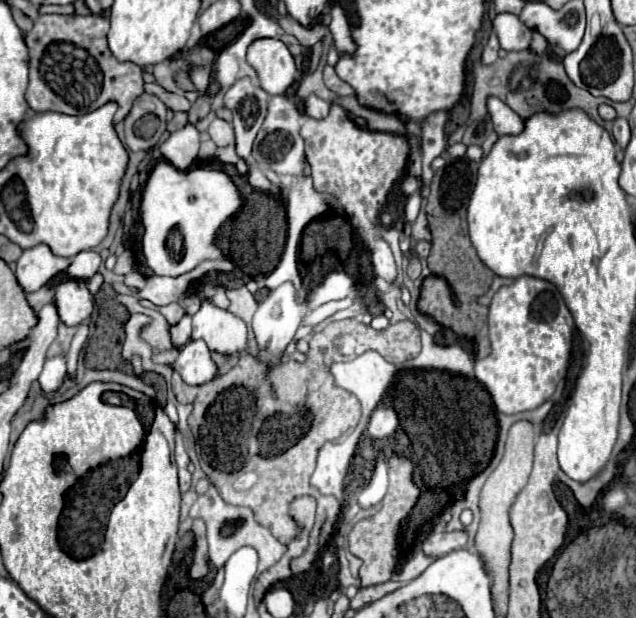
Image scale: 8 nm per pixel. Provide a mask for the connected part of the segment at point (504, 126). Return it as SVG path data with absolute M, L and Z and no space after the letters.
M495 96L487 98L487 112L491 116L493 128L499 136L505 134L519 134L523 130L523 118L519 114L515 114L505 102L501 102Z

